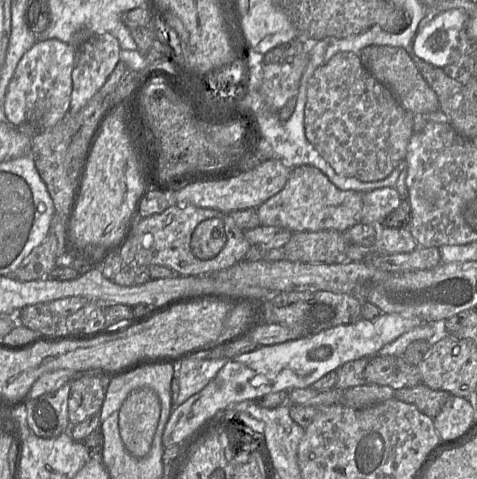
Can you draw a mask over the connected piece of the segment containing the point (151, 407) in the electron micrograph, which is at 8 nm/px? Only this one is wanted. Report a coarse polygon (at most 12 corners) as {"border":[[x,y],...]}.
{"border":[[157,393],[127,395],[117,412],[124,450],[145,457],[160,419]]}

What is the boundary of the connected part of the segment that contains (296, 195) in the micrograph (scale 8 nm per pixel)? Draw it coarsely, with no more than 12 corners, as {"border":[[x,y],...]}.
{"border":[[318,168],[291,169],[257,207],[261,225],[344,233],[362,221],[363,194]]}

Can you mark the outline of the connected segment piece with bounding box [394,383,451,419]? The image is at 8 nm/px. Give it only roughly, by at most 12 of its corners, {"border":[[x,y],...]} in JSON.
{"border":[[420,383],[395,390],[434,419],[451,394]]}

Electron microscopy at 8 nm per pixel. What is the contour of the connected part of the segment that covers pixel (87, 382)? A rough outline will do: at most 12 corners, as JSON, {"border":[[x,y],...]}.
{"border":[[97,377],[70,383],[70,426],[98,413],[105,390]]}

